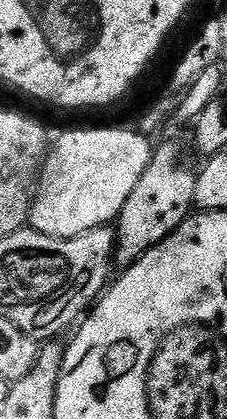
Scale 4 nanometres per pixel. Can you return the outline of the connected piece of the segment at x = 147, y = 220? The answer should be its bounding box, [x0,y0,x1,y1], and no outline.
[116,142,197,267]

